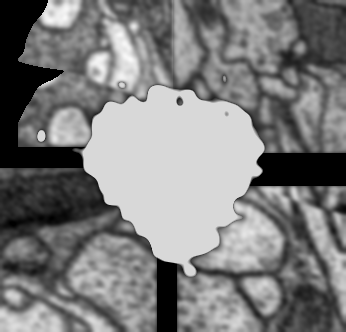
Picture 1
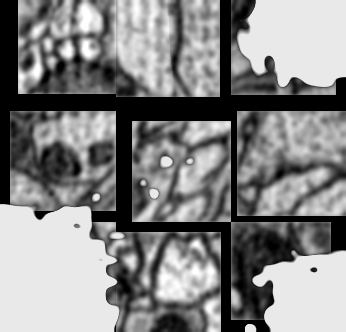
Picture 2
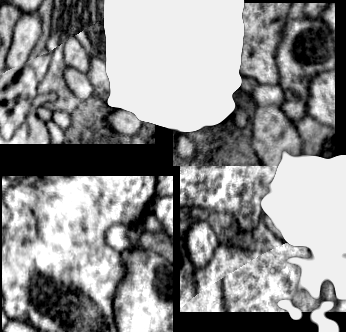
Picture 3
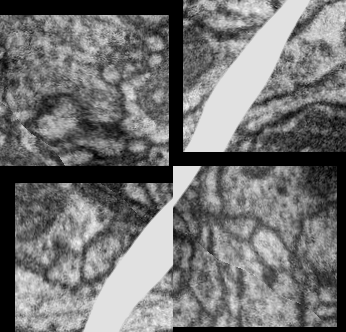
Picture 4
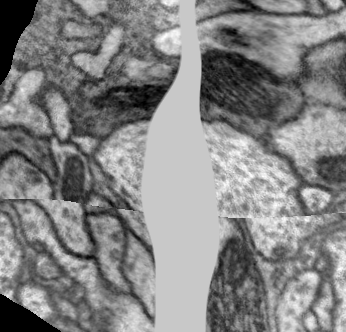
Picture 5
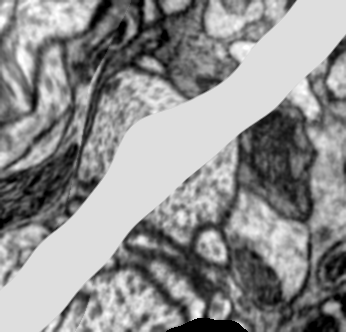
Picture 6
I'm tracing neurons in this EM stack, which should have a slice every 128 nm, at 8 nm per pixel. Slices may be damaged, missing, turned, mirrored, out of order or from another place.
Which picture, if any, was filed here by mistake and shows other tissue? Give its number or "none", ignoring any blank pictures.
4

